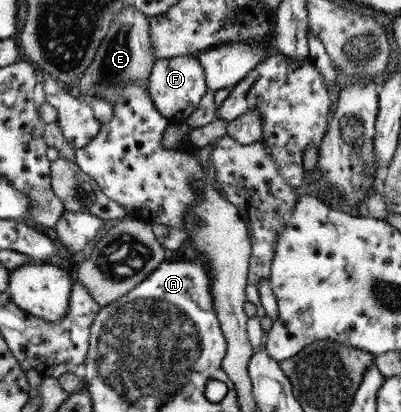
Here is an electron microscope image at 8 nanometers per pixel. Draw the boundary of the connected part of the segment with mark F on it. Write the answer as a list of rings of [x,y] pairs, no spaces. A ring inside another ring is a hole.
[[[196,57],[159,59],[152,65],[148,83],[149,96],[154,105],[173,125],[186,122],[198,107],[201,98],[207,94],[204,67]]]

